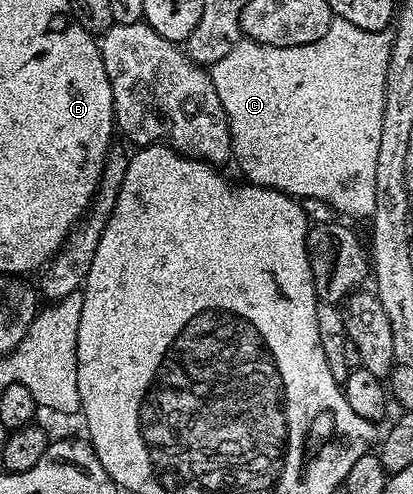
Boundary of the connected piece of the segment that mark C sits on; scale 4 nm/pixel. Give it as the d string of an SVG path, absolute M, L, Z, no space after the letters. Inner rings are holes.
M332 17L329 24L329 32L325 32L325 36L321 36L321 40L310 42L309 44L301 44L300 46L266 46L260 42L252 42L250 40L241 40L233 48L233 52L229 52L229 56L224 56L221 60L217 60L209 67L209 73L213 80L213 88L217 88L217 100L221 100L221 108L227 117L229 124L229 132L231 133L231 149L233 151L233 162L239 165L239 170L244 174L246 181L252 186L264 186L270 190L280 190L282 194L289 194L292 198L300 200L308 200L307 198L316 198L319 202L328 202L335 210L363 210L369 212L377 204L377 192L373 179L377 177L377 148L381 144L381 116L385 116L385 88L387 87L387 65L391 59L391 43L392 35L387 32L369 32L357 28L357 24L349 24L349 20L344 18Z

